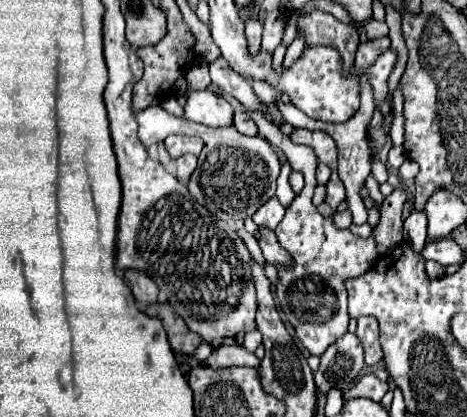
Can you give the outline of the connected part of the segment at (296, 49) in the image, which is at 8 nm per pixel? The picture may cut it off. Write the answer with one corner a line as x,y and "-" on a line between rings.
296,36
293,42
288,46
283,60
284,67
291,66
301,55
305,46
303,36

